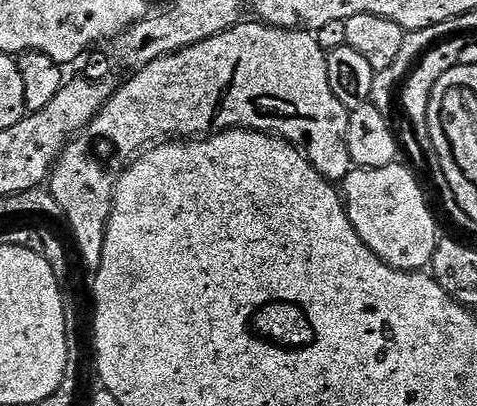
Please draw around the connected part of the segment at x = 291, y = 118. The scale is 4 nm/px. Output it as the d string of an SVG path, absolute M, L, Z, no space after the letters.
M240 22L213 38L205 38L205 42L197 42L179 52L157 58L138 69L132 80L116 87L107 105L78 134L72 136L55 161L49 173L49 191L59 204L62 219L67 219L75 235L75 244L88 270L98 268L101 262L107 219L111 203L115 201L119 176L124 167L152 142L164 138L199 138L212 129L225 132L228 128L251 128L255 132L270 132L272 136L294 144L326 180L342 182L349 175L353 165L345 134L349 130L351 114L329 86L327 53L310 31L254 23Z

